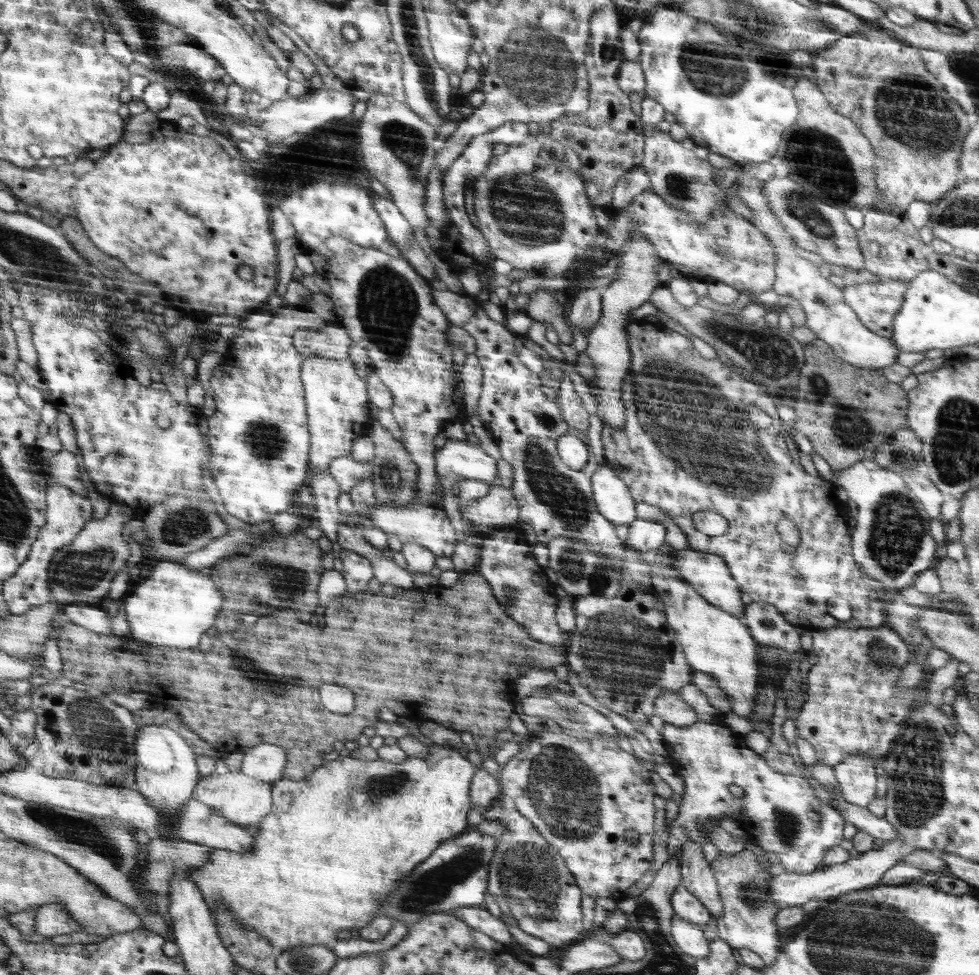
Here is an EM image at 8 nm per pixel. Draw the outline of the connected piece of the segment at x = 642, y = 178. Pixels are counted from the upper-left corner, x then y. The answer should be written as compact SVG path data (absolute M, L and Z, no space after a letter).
M641 166L632 169L618 179L616 186L613 188L612 203L610 203L608 210L613 213L613 211L628 207L634 196L638 196L640 192L650 188L651 184L646 170Z

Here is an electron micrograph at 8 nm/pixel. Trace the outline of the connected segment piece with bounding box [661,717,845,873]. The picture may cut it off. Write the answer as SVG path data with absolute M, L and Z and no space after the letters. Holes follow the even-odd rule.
M714 719L710 722L699 720L696 724L686 727L678 727L666 723L661 734L668 746L668 760L682 778L684 778L684 795L680 802L678 816L671 823L667 849L670 858L678 859L684 854L684 844L694 841L700 848L702 844L711 842L712 829L715 823L720 826L721 817L730 817L745 827L749 835L755 837L754 842L774 852L784 864L781 870L790 873L809 873L817 870L823 861L829 848L838 846L843 837L845 821L842 815L828 803L819 800L816 793L810 787L808 781L799 773L796 775L776 772L766 764L760 755L746 748L742 737L733 733L725 722ZM730 784L740 786L744 790L744 796L738 798L730 793ZM700 824L710 827L704 832L697 828Z

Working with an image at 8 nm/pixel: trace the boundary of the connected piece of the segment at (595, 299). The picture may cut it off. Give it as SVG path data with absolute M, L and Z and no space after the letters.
M598 288L582 289L576 296L569 312L570 322L582 330L592 330L601 317L601 298L602 292Z

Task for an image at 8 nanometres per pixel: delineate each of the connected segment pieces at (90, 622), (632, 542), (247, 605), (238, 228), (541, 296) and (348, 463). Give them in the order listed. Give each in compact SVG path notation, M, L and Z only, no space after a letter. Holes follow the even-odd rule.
M68 603L63 604L64 614L70 619L70 622L95 632L110 636L112 633L107 614L102 608L94 608L96 604L88 606L86 603Z
M636 519L629 524L628 540L625 543L636 549L642 556L646 551L656 551L660 548L666 536L666 526L660 520Z
M298 532L270 542L264 540L248 550L249 554L228 556L230 560L222 560L210 570L215 585L223 594L223 606L226 606L226 612L218 616L218 630L232 632L238 626L239 616L252 612L254 608L258 616L288 608L295 611L300 621L308 623L312 614L319 612L317 588L322 574L327 571L326 564L322 564L322 560L326 560L326 552L322 551L318 539Z
M156 120L152 128L154 129L153 137L148 142L128 144L122 141L120 144L115 144L105 151L103 157L94 161L95 167L90 172L78 177L71 188L70 198L83 230L98 250L120 260L130 272L138 274L138 277L142 276L143 280L158 284L164 292L174 296L174 300L176 300L174 305L184 312L198 312L198 316L202 316L202 312L205 312L209 317L214 314L234 314L234 316L244 318L248 312L259 310L269 296L272 294L278 296L278 275L280 275L278 272L278 244L281 241L274 240L270 208L266 208L266 204L262 200L260 184L258 184L258 180L254 180L254 172L250 172L250 168L246 168L246 160L242 160L242 156L234 156L234 152L230 152L230 148L226 148L226 144L188 134L178 126L177 121ZM242 264L246 264L254 271L254 278L248 282L241 280L236 274Z
M541 289L532 292L529 295L528 304L524 307L524 312L534 321L550 323L551 328L557 332L560 338L561 346L565 347L574 341L572 331L566 326L566 322L562 318L564 310L550 293Z
M350 454L339 456L328 465L327 470L336 480L338 490L347 494L360 482L366 480L373 474L373 465L371 461L361 462L354 460Z

